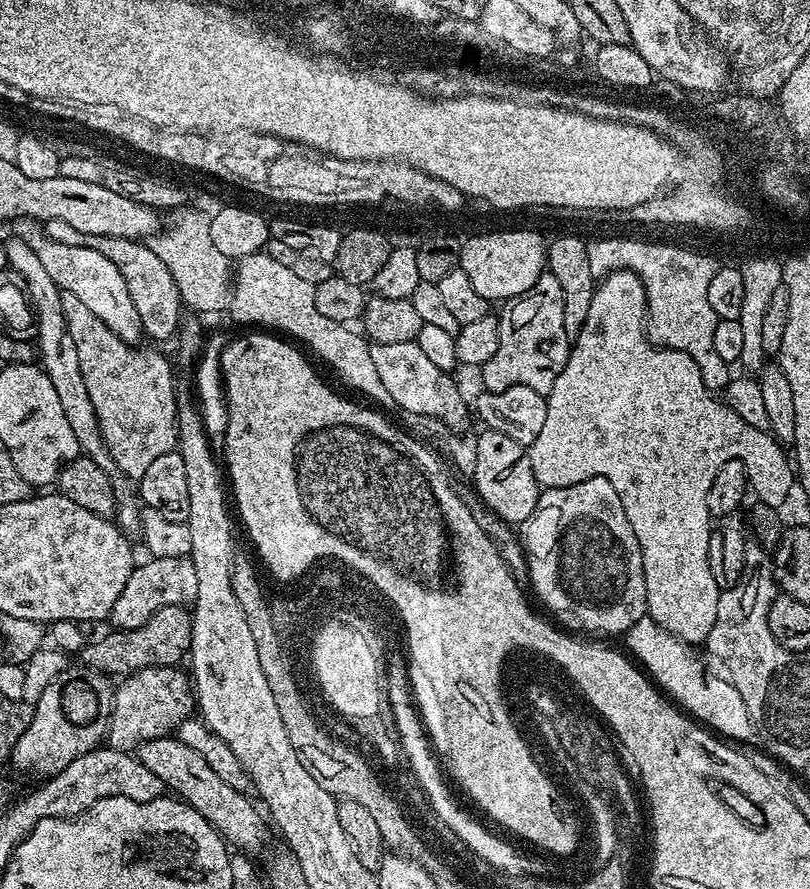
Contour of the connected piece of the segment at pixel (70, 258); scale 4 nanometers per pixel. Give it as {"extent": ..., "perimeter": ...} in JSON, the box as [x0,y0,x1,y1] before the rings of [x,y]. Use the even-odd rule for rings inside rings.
{"extent":[14,218,145,346],"perimeter":[[[21,218],[15,221],[14,228],[17,232],[15,235],[27,244],[30,250],[34,250],[34,254],[38,254],[42,270],[46,270],[46,274],[54,278],[61,292],[76,295],[86,307],[94,310],[94,314],[98,314],[98,318],[102,318],[102,322],[106,322],[106,326],[110,326],[110,330],[114,330],[114,334],[118,334],[118,338],[122,338],[122,342],[136,346],[139,345],[139,340],[145,339],[144,327],[138,316],[134,298],[126,288],[126,278],[122,278],[118,266],[114,266],[110,258],[86,246],[66,246],[52,240],[44,235],[43,227],[39,223],[30,220]]]}

